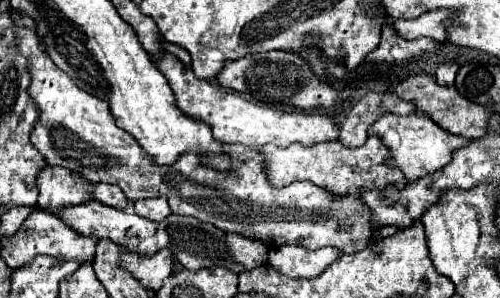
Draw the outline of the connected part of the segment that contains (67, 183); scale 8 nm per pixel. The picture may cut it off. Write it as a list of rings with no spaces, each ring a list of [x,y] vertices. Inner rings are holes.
[[[45,167],[37,177],[37,185],[39,185],[37,205],[53,213],[63,207],[79,205],[93,199],[89,191],[93,185],[69,169]]]

